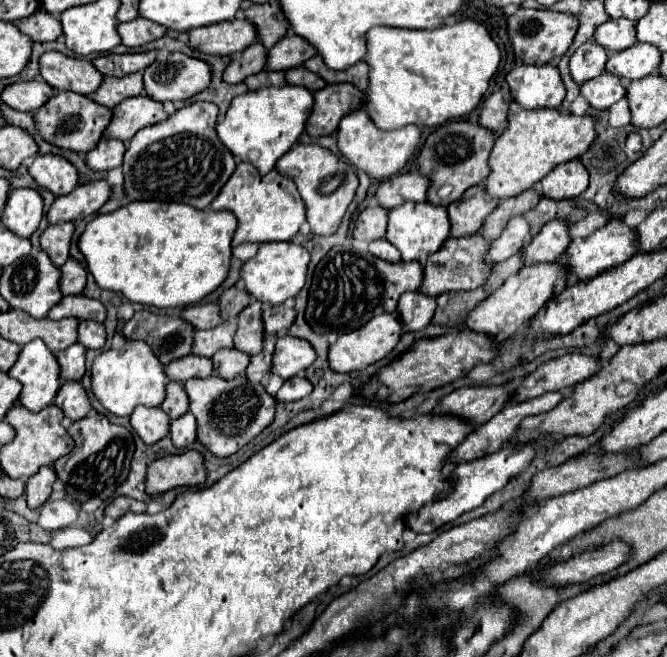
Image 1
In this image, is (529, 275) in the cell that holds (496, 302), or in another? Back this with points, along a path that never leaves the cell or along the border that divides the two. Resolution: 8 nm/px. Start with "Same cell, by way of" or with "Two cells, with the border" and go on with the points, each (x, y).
Same cell, by way of (514, 299)

